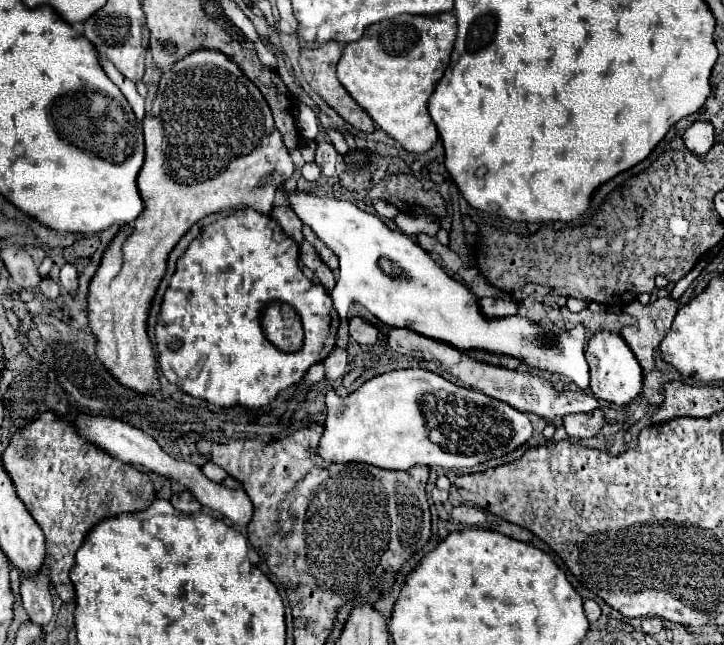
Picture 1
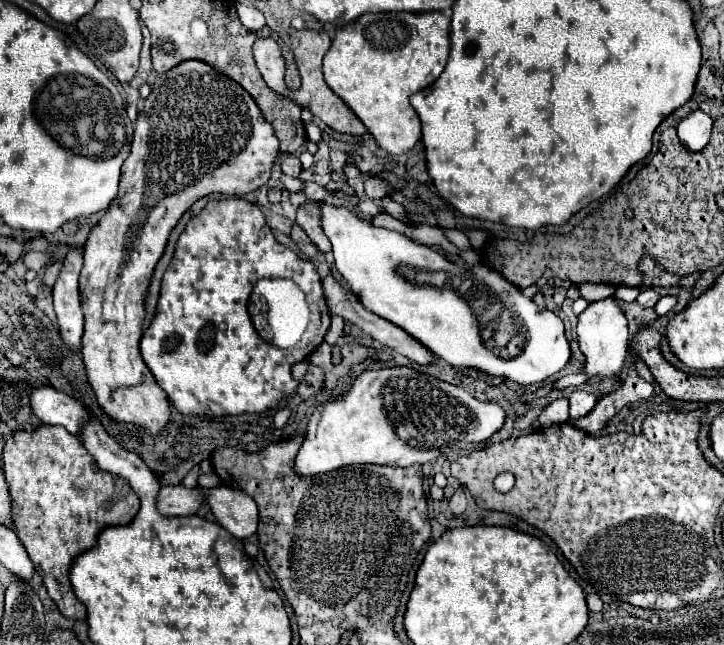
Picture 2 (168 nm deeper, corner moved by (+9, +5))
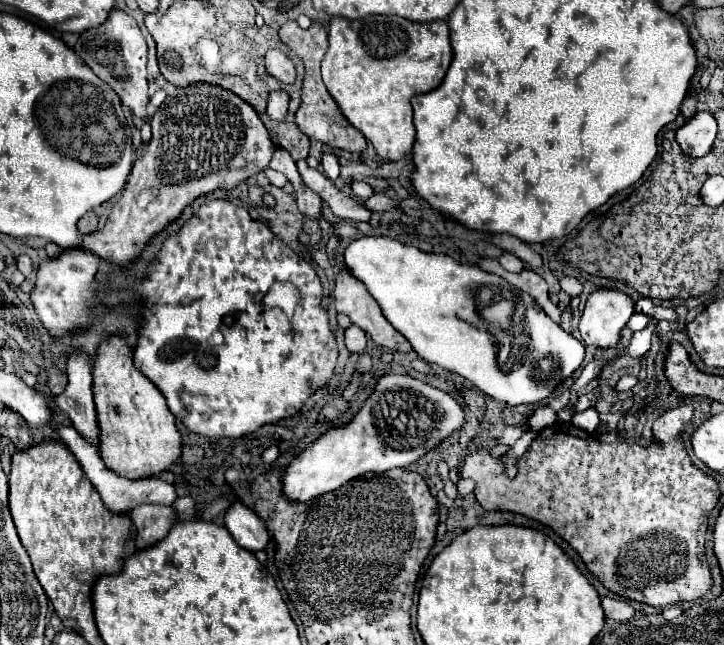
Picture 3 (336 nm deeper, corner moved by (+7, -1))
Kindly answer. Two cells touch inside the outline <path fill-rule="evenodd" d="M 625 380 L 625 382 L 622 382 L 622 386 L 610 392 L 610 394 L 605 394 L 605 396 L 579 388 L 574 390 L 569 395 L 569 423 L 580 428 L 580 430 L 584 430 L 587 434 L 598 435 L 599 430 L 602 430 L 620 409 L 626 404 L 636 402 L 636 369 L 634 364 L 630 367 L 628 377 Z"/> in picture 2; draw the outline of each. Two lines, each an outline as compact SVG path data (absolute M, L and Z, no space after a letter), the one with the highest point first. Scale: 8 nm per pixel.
M634 364L630 367L628 377L625 380L617 390L605 394L605 396L600 395L590 414L579 418L578 421L569 419L569 423L584 430L587 434L598 435L599 430L602 430L620 409L626 404L636 402L636 369Z
M576 389L569 395L569 417L574 421L590 414L595 408L600 394L588 392L586 390Z

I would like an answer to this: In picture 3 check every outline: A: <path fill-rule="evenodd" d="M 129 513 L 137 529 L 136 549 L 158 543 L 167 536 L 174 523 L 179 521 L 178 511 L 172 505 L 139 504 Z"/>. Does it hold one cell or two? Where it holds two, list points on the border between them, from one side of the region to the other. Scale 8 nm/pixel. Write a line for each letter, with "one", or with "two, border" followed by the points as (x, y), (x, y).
A: one

